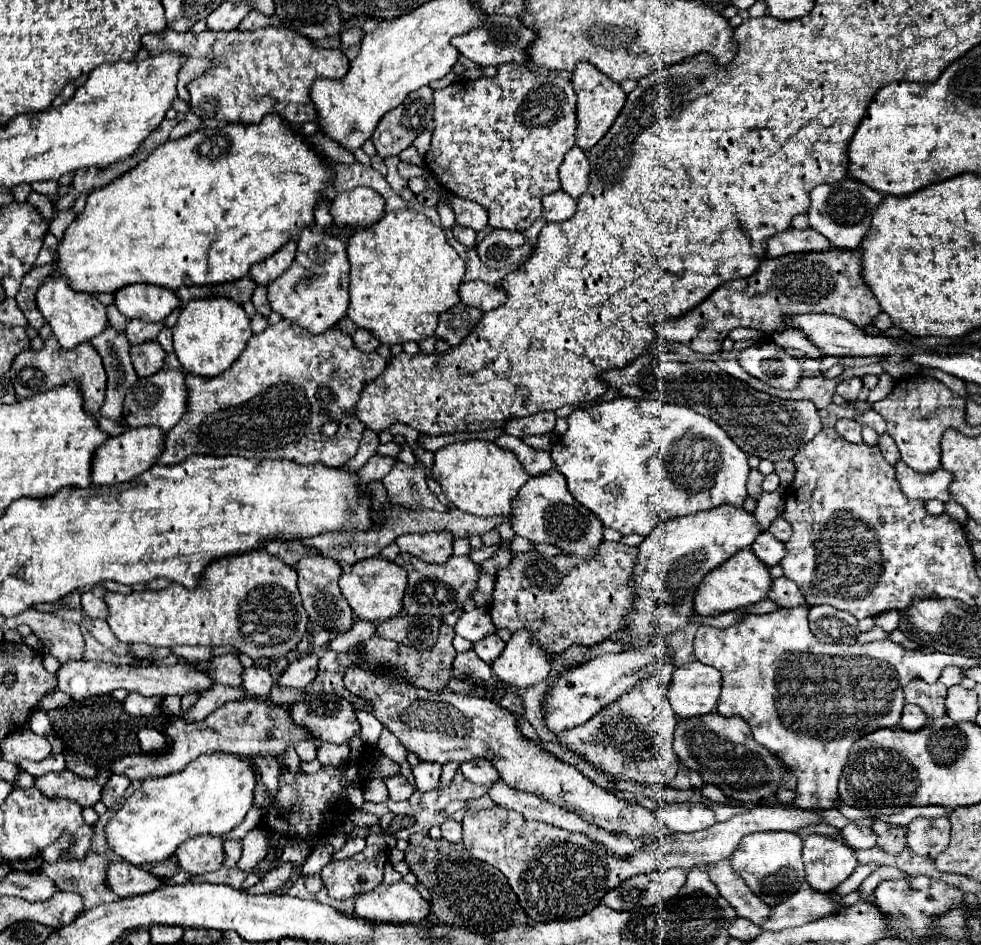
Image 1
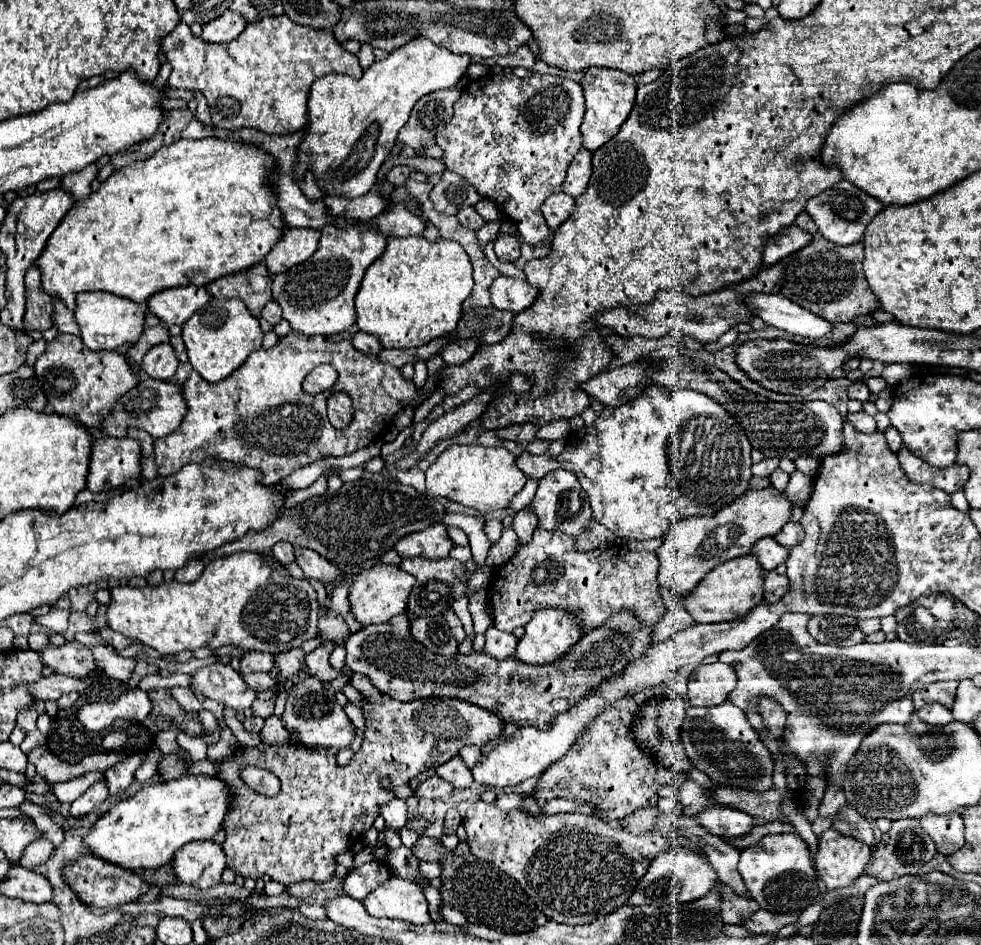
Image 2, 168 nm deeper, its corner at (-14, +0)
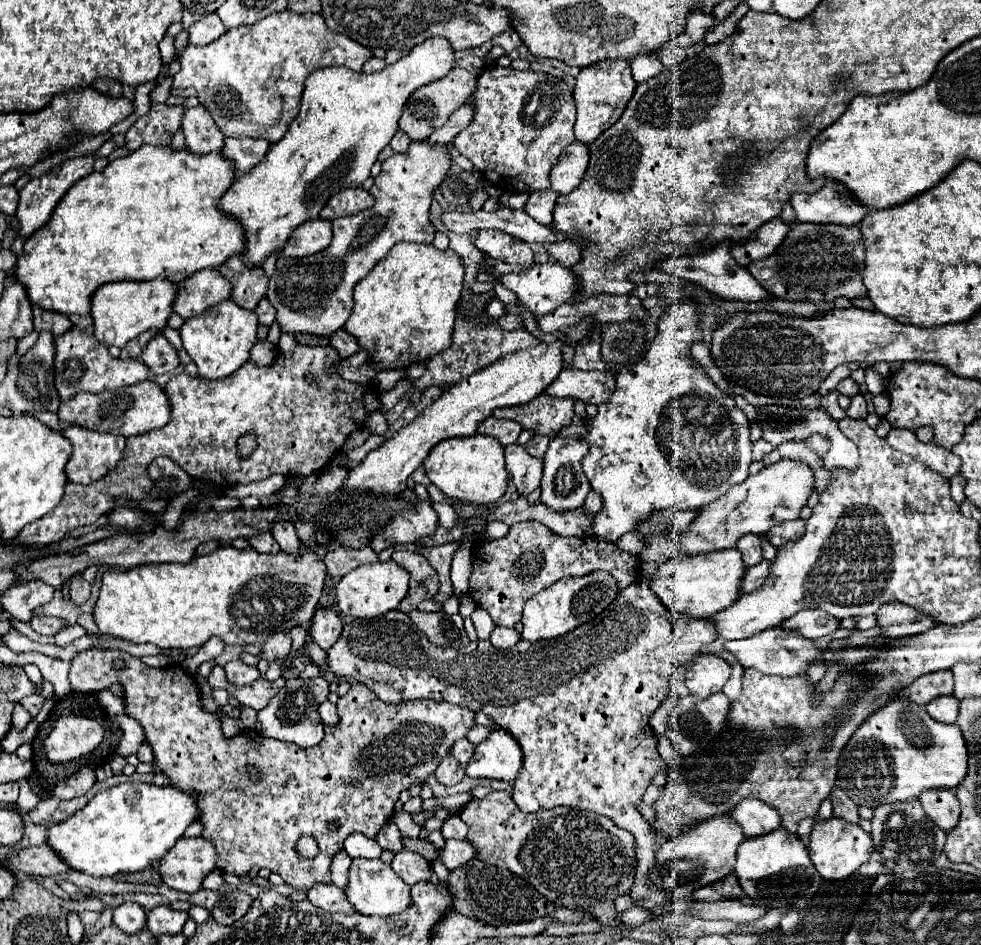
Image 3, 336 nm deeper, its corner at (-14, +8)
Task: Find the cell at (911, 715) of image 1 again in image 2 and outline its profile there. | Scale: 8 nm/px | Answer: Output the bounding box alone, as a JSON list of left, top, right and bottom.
[918,704,954,726]

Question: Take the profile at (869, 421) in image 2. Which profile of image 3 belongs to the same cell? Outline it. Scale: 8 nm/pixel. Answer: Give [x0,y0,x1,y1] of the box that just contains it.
[846,394,868,418]

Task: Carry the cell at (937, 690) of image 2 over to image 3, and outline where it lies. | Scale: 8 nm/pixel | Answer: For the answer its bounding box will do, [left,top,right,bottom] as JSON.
[908,670,954,704]

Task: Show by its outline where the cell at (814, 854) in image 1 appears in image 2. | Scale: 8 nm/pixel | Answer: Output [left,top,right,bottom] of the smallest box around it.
[814,828,872,890]

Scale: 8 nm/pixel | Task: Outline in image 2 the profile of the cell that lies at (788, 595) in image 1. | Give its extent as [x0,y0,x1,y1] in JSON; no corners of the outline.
[764,570,788,602]

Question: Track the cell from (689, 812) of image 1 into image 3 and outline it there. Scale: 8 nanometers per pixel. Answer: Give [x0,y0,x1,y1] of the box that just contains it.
[726,798,780,838]

